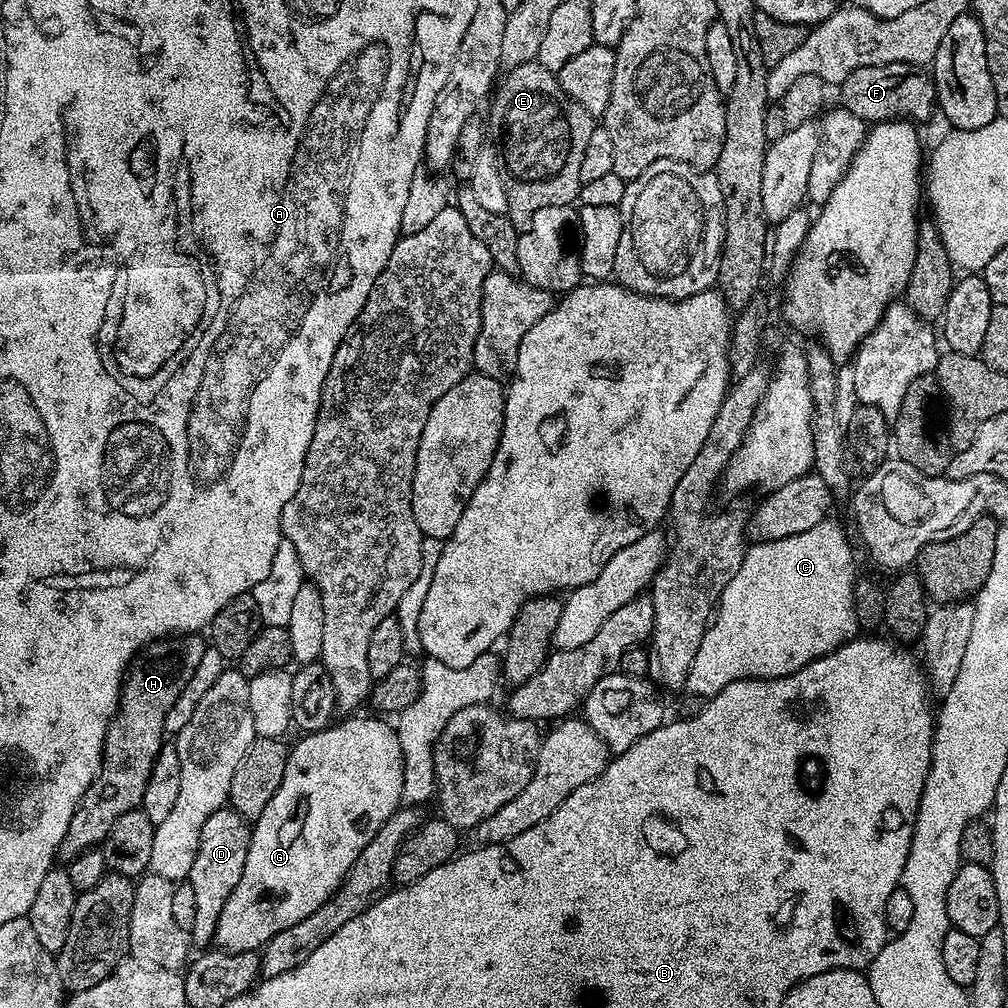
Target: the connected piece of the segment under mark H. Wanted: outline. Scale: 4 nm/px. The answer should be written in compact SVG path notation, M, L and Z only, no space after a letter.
M200 634L165 636L163 640L147 644L132 659L124 673L124 685L120 687L120 706L108 723L100 769L86 794L82 794L74 818L70 818L70 826L66 826L66 838L60 843L61 861L73 860L86 849L103 845L110 826L114 826L122 814L143 805L150 770L166 743L166 714L170 706L178 702L186 682L194 678L194 670L198 670L198 661L206 647L202 637Z

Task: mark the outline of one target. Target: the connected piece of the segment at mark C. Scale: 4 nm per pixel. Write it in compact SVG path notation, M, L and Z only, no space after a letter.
M829 518L818 522L811 530L806 530L806 534L790 534L790 538L778 538L777 540L767 540L761 544L753 543L745 551L742 566L738 566L738 574L730 578L726 590L722 590L719 605L714 613L714 619L704 630L702 646L698 646L698 654L694 654L694 662L690 662L690 674L686 685L687 691L693 696L711 698L717 696L726 686L730 686L739 680L773 680L779 676L793 676L802 666L806 666L812 660L822 658L830 654L839 644L844 644L853 639L857 631L856 611L852 603L854 602L854 586L858 579L856 564L852 561L852 548L848 545L848 536Z

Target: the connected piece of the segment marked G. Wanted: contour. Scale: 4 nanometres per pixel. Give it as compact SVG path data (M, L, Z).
M360 715L344 718L341 724L333 723L321 732L301 735L299 737L301 740L296 745L294 743L291 745L286 762L286 774L282 774L282 786L278 786L274 798L270 798L270 802L266 802L266 810L262 810L262 814L257 816L252 824L250 854L246 854L246 870L242 870L242 878L238 881L238 886L234 886L234 894L230 894L230 898L226 898L226 906L222 906L222 918L218 918L215 943L223 951L256 952L263 949L264 945L270 942L270 938L274 938L274 934L278 934L282 930L290 930L290 926L302 922L302 918L310 918L310 914L314 914L314 910L318 910L318 906L322 906L338 891L350 866L354 866L354 858L358 858L358 854L362 854L366 842L370 842L370 838L374 838L374 834L378 834L378 830L382 830L382 822L386 822L386 818L390 818L397 808L401 807L402 766L404 763L402 762L402 746L398 746L395 727L389 721L388 724L384 721L387 719L378 718L382 720L375 720L372 716Z

